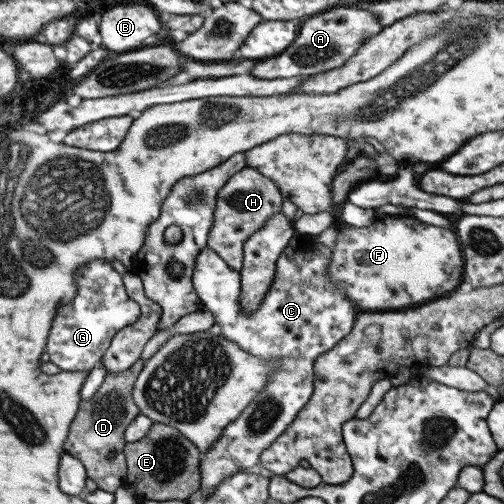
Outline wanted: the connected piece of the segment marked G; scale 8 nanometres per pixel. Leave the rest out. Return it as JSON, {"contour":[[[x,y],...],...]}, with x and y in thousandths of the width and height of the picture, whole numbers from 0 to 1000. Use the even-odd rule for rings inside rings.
{"contour":[[[196,514],[179,518],[149,536],[145,556],[151,567],[151,581],[135,601],[121,605],[111,615],[95,655],[89,685],[89,698],[97,704],[95,716],[115,726],[123,736],[179,736],[218,685],[220,669],[238,651],[264,643],[264,637],[272,635],[272,629],[278,625],[274,603],[250,585],[242,562],[242,546],[220,532],[218,520]]]}

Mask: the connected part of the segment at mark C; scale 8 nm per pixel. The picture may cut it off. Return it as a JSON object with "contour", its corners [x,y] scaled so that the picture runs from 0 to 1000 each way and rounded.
{"contour":[[[599,462],[581,468],[571,476],[569,488],[560,496],[558,506],[554,506],[554,514],[546,518],[546,540],[544,554],[530,577],[530,583],[522,589],[522,595],[514,601],[514,607],[500,615],[494,623],[484,623],[484,619],[476,619],[476,611],[472,609],[472,587],[476,577],[476,544],[454,532],[431,504],[425,504],[425,496],[407,488],[389,508],[383,542],[381,542],[381,565],[389,585],[395,589],[395,595],[401,603],[403,613],[415,615],[423,627],[427,641],[440,647],[438,661],[433,667],[438,667],[442,673],[456,675],[464,679],[474,690],[480,690],[486,698],[500,702],[504,708],[514,708],[522,712],[526,718],[534,716],[540,722],[540,746],[528,758],[528,764],[510,780],[510,786],[504,786],[504,792],[494,798],[494,802],[474,819],[474,825],[462,833],[462,837],[450,839],[450,845],[442,849],[438,861],[419,879],[419,885],[397,905],[395,915],[395,938],[399,938],[399,956],[397,968],[411,976],[411,982],[419,982],[423,974],[427,974],[427,966],[438,958],[438,952],[454,950],[458,942],[466,942],[474,937],[482,937],[482,931],[502,927],[514,917],[514,905],[518,899],[562,857],[567,849],[577,841],[577,835],[585,829],[585,823],[593,813],[605,806],[605,800],[613,794],[613,788],[619,780],[621,770],[621,720],[623,714],[635,704],[641,702],[647,694],[663,688],[663,683],[669,683],[673,675],[677,675],[698,649],[700,637],[706,633],[706,625],[710,621],[708,611],[698,605],[698,599],[669,571],[649,548],[649,530],[653,528],[653,518],[657,518],[657,498],[637,486],[633,478],[625,476],[623,466],[605,466]]]}

